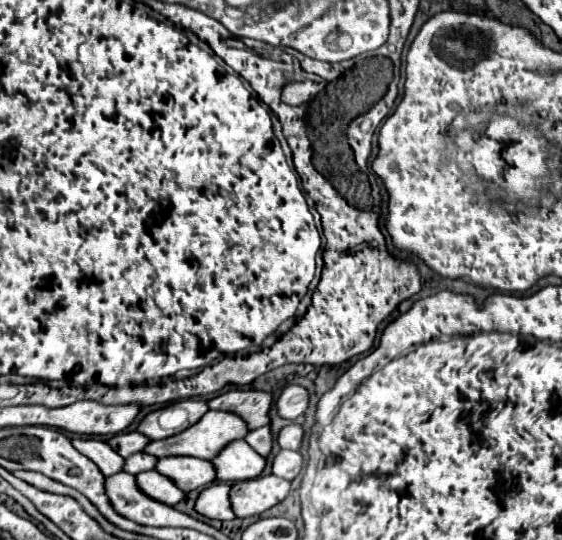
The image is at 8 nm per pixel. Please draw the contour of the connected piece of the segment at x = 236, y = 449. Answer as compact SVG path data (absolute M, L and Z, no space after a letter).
M235 440L213 458L213 468L217 480L221 482L251 480L257 478L265 468L265 458L251 450L251 446L245 440Z

